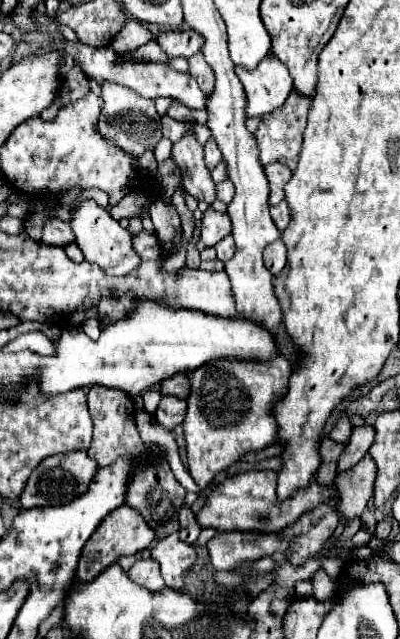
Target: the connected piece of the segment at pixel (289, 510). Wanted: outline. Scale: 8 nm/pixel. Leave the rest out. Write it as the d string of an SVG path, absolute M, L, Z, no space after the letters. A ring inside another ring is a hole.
M243 471L229 477L225 483L217 485L207 497L203 507L197 511L197 521L201 527L211 527L217 531L237 531L237 529L257 529L257 531L279 531L289 523L295 523L303 513L317 507L323 499L335 495L333 487L319 487L315 481L309 489L297 491L289 501L277 503L275 499L275 471Z

